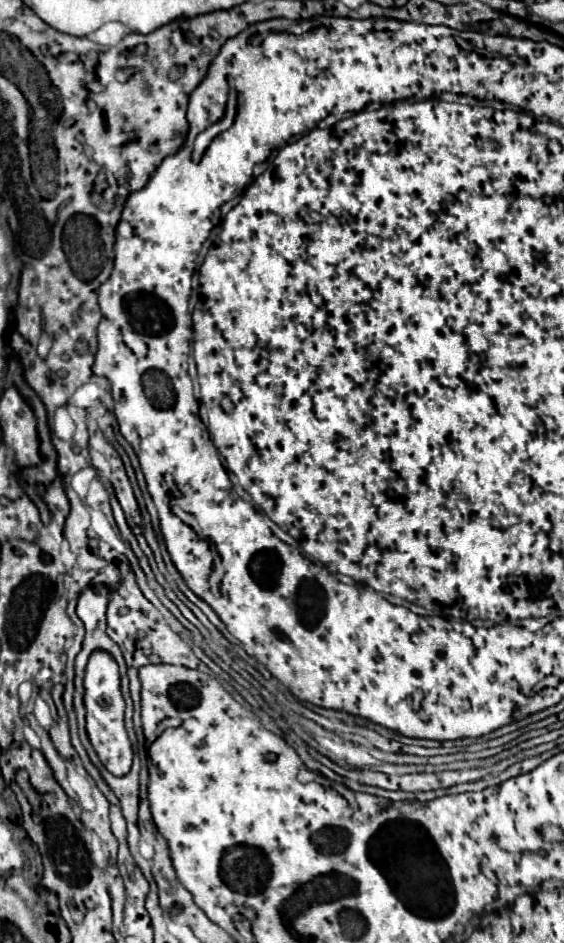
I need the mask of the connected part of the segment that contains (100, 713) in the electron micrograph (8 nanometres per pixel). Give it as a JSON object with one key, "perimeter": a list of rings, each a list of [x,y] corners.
{"perimeter":[[[95,650],[89,656],[87,668],[85,668],[85,712],[87,712],[87,736],[103,762],[103,766],[113,774],[113,776],[125,776],[131,768],[133,760],[133,750],[131,742],[123,724],[123,710],[125,710],[125,700],[121,696],[121,678],[119,678],[119,666],[115,658],[105,652],[105,650]]]}

